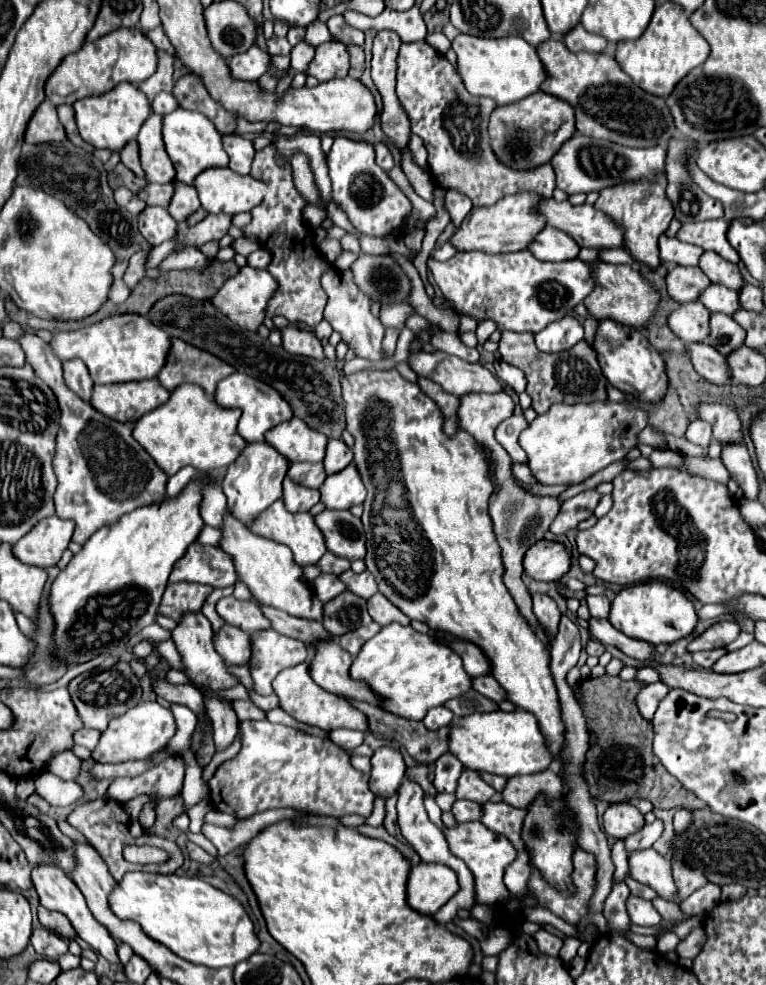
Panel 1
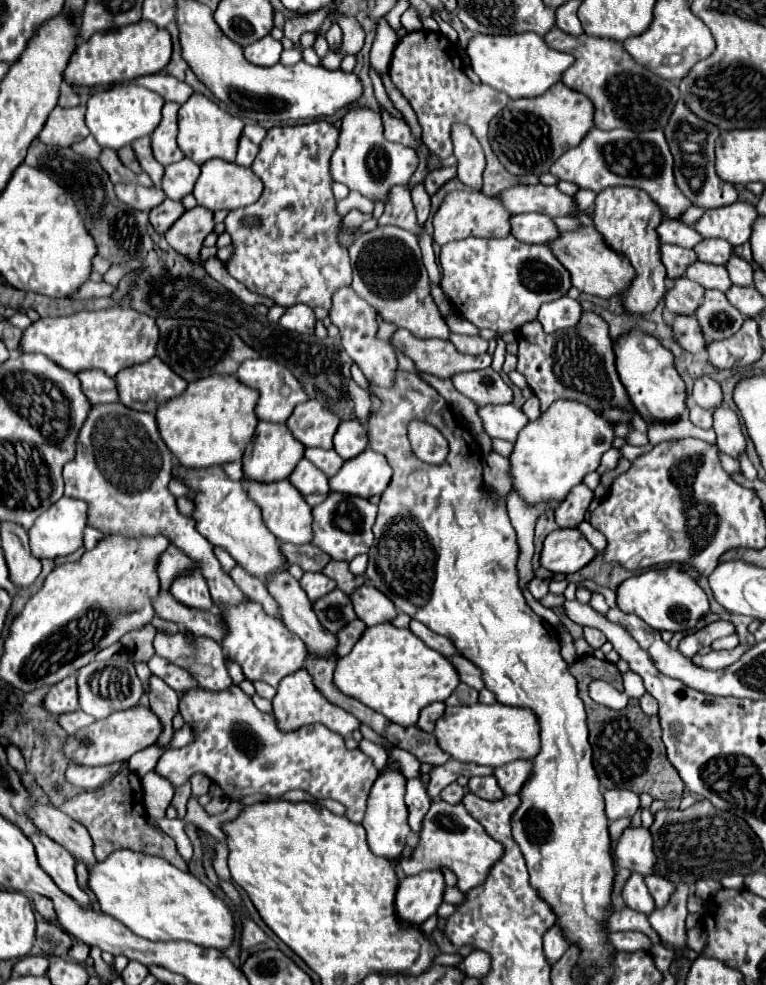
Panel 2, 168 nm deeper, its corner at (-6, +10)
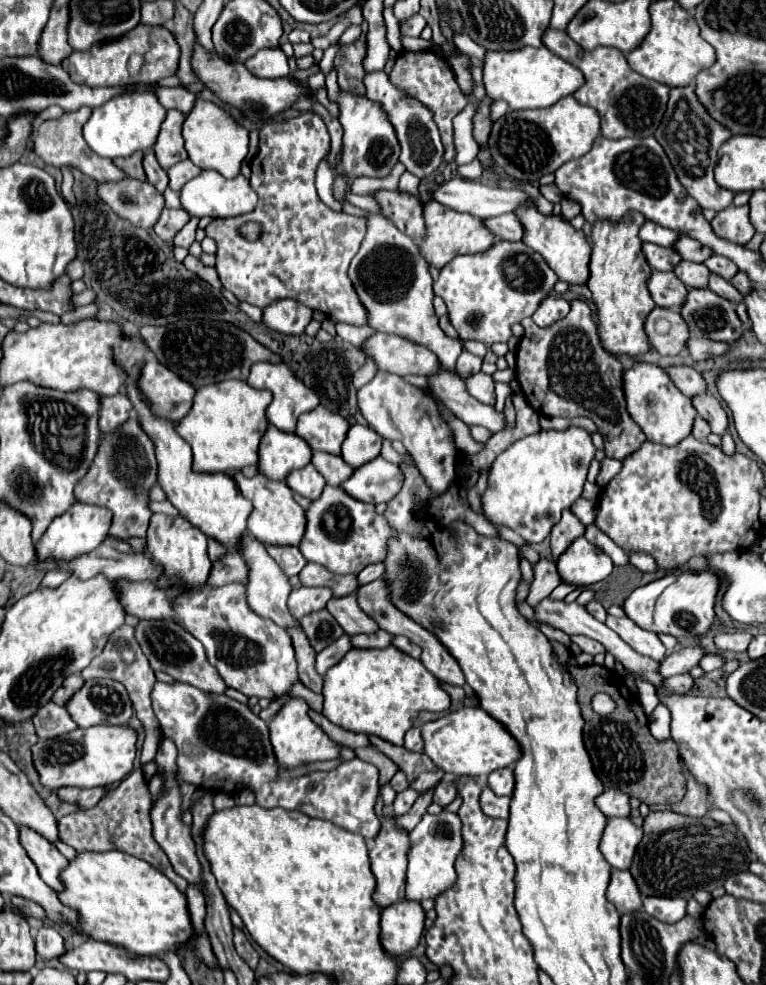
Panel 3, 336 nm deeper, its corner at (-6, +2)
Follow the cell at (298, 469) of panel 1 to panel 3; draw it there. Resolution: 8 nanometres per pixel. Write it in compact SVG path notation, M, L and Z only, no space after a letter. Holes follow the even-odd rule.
M314 452L312 454L312 464L324 476L328 486L340 486L354 472L350 466L346 466L342 456L324 454L324 452Z

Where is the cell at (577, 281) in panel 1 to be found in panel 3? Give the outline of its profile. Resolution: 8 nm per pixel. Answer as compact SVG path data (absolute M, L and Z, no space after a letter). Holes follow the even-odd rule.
M498 240L492 250L450 260L440 270L434 292L446 302L450 322L462 340L482 340L490 346L494 342L508 342L510 326L530 318L550 296L556 282L552 268L524 242Z

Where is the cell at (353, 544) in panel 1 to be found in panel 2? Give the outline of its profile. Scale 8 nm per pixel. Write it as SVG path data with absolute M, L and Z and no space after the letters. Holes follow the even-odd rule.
M330 492L328 498L314 506L314 540L312 544L324 550L332 560L350 562L358 554L366 554L374 542L372 526L376 522L378 508L370 504L366 498L348 498L350 494Z

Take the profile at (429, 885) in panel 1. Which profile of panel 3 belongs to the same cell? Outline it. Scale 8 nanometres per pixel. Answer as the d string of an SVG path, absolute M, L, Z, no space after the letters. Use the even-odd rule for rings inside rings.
M402 900L394 902L388 908L382 910L382 920L380 920L380 942L384 950L388 950L394 956L404 956L410 954L424 932L424 920L426 912L420 902L414 900Z

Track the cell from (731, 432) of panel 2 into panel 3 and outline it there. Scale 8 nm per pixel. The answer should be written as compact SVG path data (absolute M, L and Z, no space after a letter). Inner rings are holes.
M710 394L696 396L696 398L692 398L692 404L694 404L696 412L710 424L714 434L724 436L728 432L728 416L714 396L710 396Z

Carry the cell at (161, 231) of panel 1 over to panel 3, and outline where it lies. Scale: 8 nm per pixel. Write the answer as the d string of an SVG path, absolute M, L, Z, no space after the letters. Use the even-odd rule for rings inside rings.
M164 208L156 226L154 226L154 232L158 238L166 240L166 242L172 242L172 238L184 228L184 224L190 220L190 214L186 210L170 210L170 208Z

